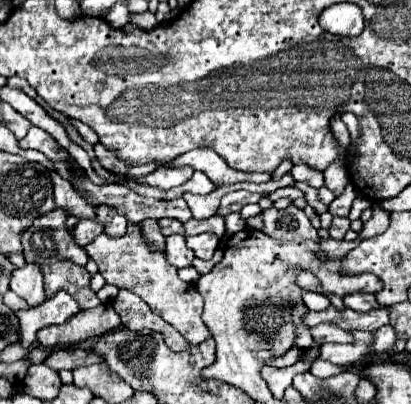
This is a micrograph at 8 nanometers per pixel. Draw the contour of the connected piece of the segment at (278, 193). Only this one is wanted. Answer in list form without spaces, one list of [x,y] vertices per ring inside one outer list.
[[[284,187],[273,192],[269,196],[269,198],[271,201],[275,202],[281,198],[290,198],[292,200],[295,200],[297,197],[301,197],[301,196],[304,197],[304,194],[303,192],[301,192],[301,190],[295,187]]]

